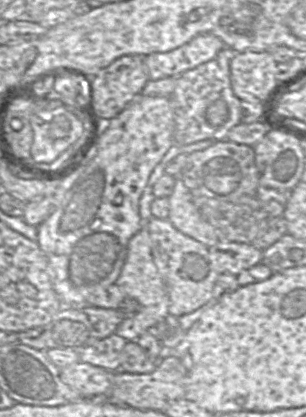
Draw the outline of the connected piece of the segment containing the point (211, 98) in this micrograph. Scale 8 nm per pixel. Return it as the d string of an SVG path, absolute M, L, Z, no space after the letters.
M225 46L210 61L188 70L176 78L174 92L170 96L174 113L174 143L189 145L202 140L224 140L228 132L241 123L242 101L231 86L230 64L237 53Z

